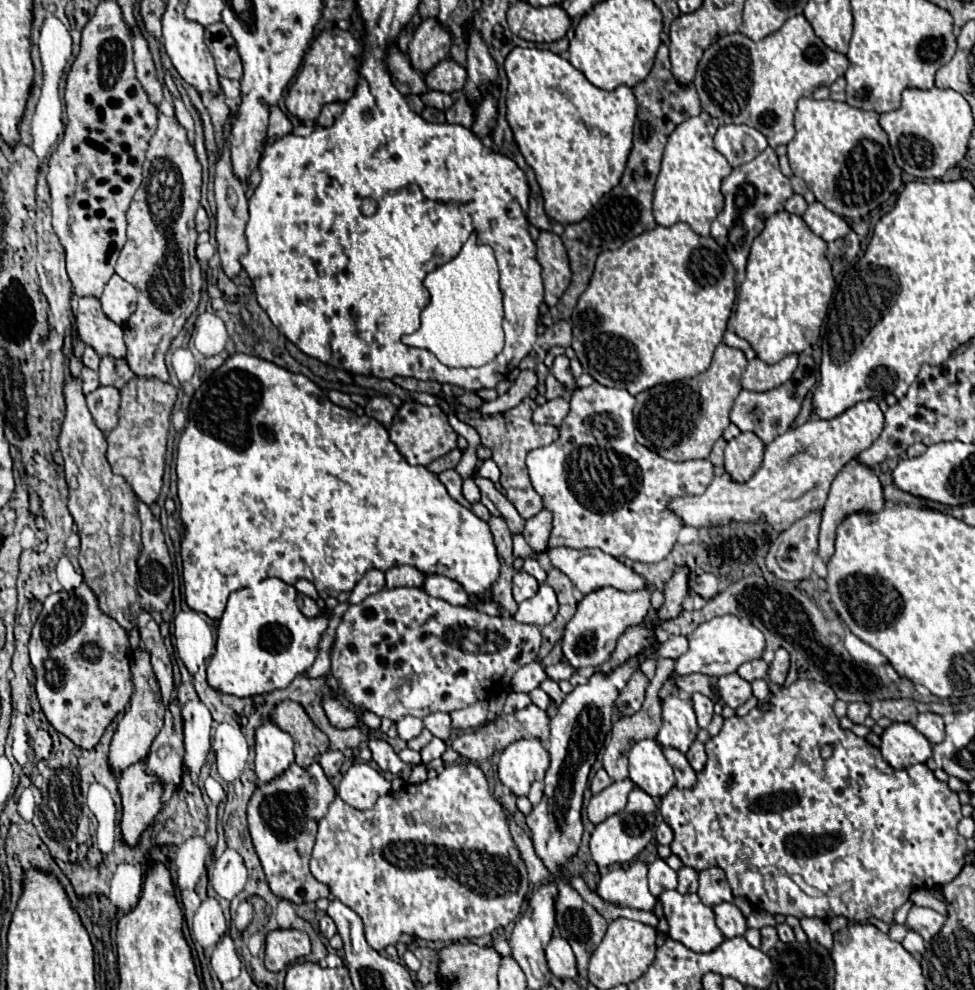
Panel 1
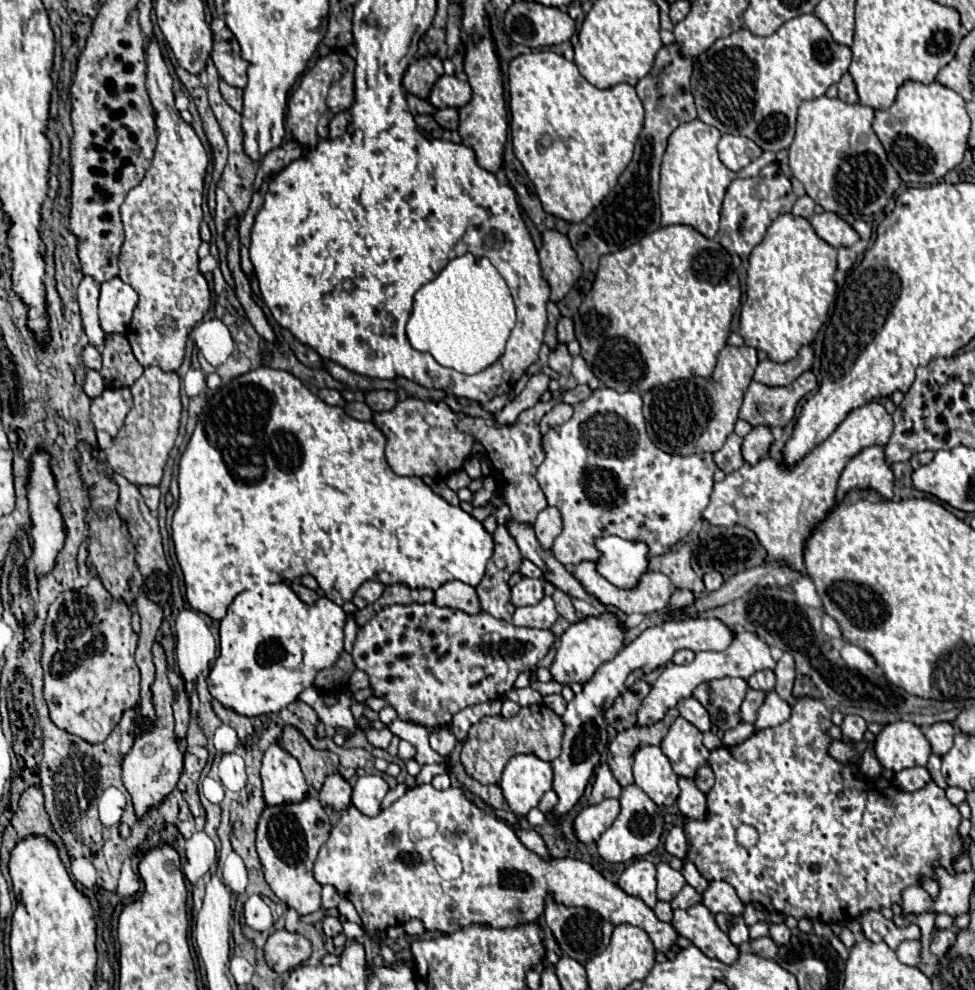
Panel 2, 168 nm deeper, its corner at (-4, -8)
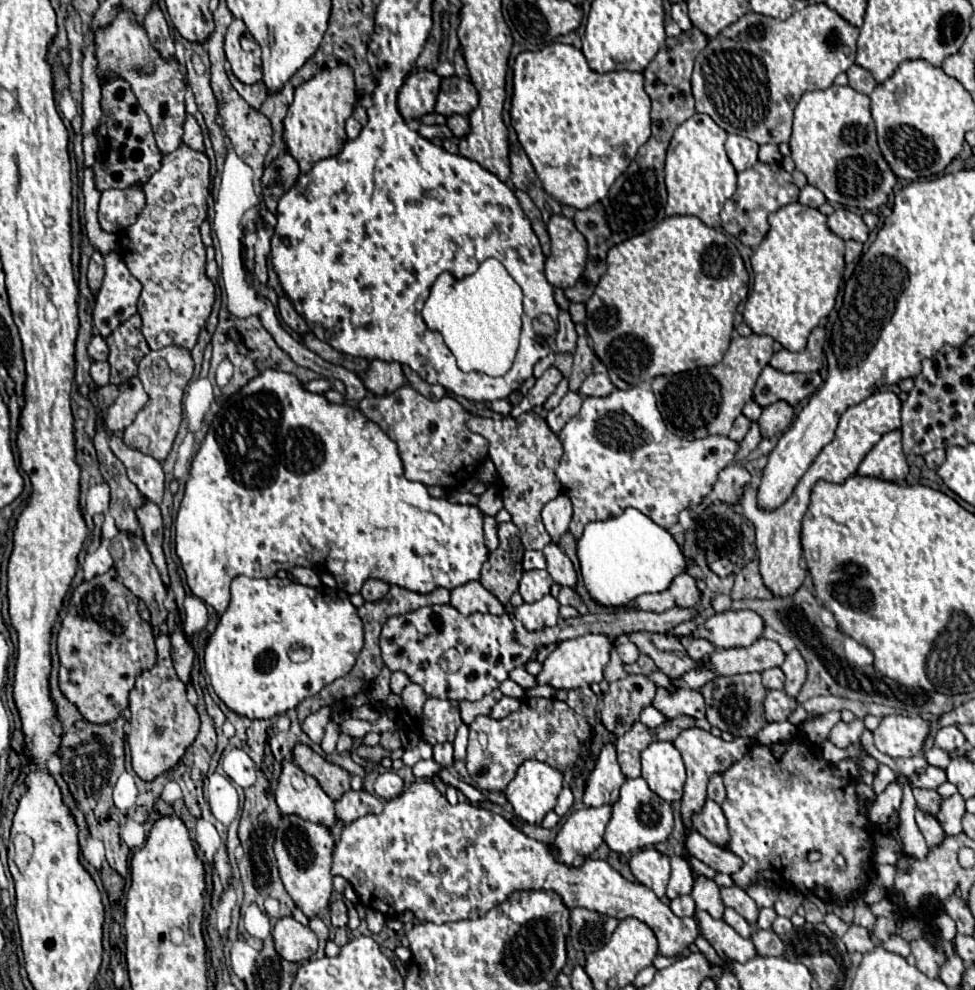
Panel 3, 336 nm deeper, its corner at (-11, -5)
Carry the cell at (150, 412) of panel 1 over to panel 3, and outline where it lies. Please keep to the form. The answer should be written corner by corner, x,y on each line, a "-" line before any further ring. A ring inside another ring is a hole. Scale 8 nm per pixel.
177,345
149,351
139,361
139,379
143,381
143,387
145,387
145,393
149,395
149,401
137,413
135,421
123,431
123,439
127,441
127,445
131,445
133,449
139,449
141,453
155,457
157,461
163,461
169,455
173,439
175,439
179,423
181,423
183,391
185,391
191,377
193,377
191,353
189,353
189,349
177,347

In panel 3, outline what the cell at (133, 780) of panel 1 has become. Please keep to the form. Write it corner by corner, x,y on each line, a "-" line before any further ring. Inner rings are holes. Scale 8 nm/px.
159,635
157,643
157,663
153,669
143,671
137,677
135,689
129,693
129,735
127,743
131,747
133,769
135,773
151,781
163,773
163,769
171,769
175,761
185,753
187,745
195,741
195,733
199,733
199,715
195,707
189,703
185,695
185,683
177,677
173,661
171,661
171,641
169,635

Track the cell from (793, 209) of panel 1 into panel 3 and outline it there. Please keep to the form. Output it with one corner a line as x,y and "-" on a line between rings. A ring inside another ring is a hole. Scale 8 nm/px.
805,185
801,189
801,193
799,193
799,203
801,205
807,205
807,207
819,207
825,201
827,201
825,195
817,187
813,187
813,185

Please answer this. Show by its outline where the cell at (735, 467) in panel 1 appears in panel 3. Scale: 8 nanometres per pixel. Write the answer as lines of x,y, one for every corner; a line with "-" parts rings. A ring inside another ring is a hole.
777,401
777,403
763,407
763,413
759,417
761,435
773,437
773,435
783,433
783,429
787,429
791,425
793,415
795,415
795,407
789,405
787,401

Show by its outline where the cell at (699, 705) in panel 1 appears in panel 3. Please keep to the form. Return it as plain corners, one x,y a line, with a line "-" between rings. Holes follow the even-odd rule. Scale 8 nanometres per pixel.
657,687
653,707
661,711
667,719
675,719
681,715
689,715
695,719
705,717
705,701
703,695
695,689
677,687
673,693
667,687

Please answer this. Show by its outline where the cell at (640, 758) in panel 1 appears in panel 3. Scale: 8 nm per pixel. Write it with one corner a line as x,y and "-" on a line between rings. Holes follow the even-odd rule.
653,741
641,753
643,779
651,787
651,791
659,793
665,801
679,801
683,795
685,781
685,765
681,753
669,741

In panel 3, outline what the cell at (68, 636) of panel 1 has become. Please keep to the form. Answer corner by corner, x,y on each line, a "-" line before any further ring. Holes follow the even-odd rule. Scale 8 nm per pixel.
109,569
103,575
93,577
91,581
83,581
71,595
67,613
61,621
61,631
57,635
57,651
59,651
59,687
63,695
79,707
83,717
95,723
111,723
129,707
129,691
135,685
135,679
141,671
155,665
155,637
153,627
139,617
137,611
139,599
119,581
115,569

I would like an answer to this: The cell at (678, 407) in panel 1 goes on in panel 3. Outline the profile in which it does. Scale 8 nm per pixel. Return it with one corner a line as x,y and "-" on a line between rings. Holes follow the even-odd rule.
735,333
723,361
713,367
699,367
675,375
659,375
651,381
651,389
657,397
659,411
667,421
667,427
685,439
699,439
709,435
729,435
729,429
737,415
741,415
745,403
753,399
753,387
773,355
773,337
755,335
741,337

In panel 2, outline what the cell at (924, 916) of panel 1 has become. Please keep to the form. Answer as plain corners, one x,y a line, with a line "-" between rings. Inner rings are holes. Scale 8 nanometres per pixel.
934,928
934,938
930,942
930,952
936,954
936,956
942,956
948,950
948,946
952,944
952,940
956,940
956,934
952,930

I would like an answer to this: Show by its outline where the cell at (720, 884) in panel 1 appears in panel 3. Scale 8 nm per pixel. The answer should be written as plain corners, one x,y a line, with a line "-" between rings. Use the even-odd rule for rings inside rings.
723,887
721,889
721,897
723,897
725,907
735,909
739,915
743,915
749,921
749,925
755,925
757,923
759,909
757,909
755,901
741,887
729,887
729,889

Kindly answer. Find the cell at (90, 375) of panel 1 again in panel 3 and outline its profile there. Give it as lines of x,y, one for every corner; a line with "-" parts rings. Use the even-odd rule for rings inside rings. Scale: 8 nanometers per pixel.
93,361
91,363
91,377
97,385
105,385
109,383
109,363
107,361

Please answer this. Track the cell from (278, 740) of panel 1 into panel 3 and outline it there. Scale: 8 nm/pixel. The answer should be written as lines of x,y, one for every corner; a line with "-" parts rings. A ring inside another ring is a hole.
293,761
283,763
275,799
283,815
299,815
305,821
325,825
327,829
337,823
333,799
327,797
319,783
303,773

